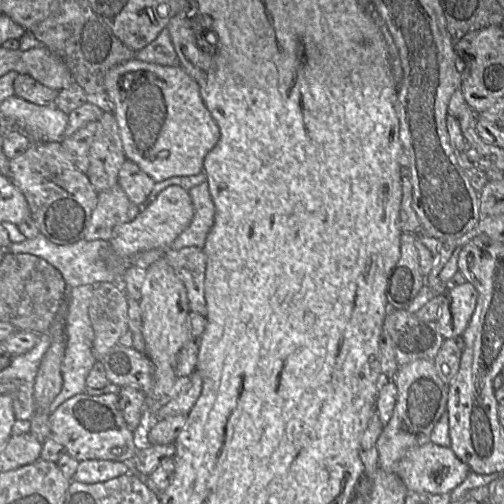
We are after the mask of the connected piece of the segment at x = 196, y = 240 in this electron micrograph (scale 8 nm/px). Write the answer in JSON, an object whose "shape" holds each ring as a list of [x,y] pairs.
{"shape":[[[208,183],[194,186],[188,191],[193,202],[194,216],[190,225],[174,240],[170,248],[180,250],[185,247],[204,248],[207,236],[211,230],[215,206]]]}

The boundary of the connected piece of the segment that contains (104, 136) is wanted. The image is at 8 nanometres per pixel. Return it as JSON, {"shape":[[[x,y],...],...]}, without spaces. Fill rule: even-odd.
{"shape":[[[104,113],[89,149],[86,173],[98,193],[118,184],[119,171],[126,160],[116,118]]]}

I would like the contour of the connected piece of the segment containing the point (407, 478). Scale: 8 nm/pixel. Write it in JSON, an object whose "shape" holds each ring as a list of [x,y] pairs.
{"shape":[[[428,442],[410,450],[394,467],[392,471],[400,477],[408,492],[430,494],[450,493],[466,478],[469,467],[457,458],[450,447]]]}

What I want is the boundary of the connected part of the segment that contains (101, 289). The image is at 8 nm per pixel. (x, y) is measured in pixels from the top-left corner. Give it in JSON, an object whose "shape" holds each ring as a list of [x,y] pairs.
{"shape":[[[112,282],[96,284],[88,313],[94,331],[93,352],[98,360],[117,345],[120,337],[128,331],[128,300],[125,291]]]}

